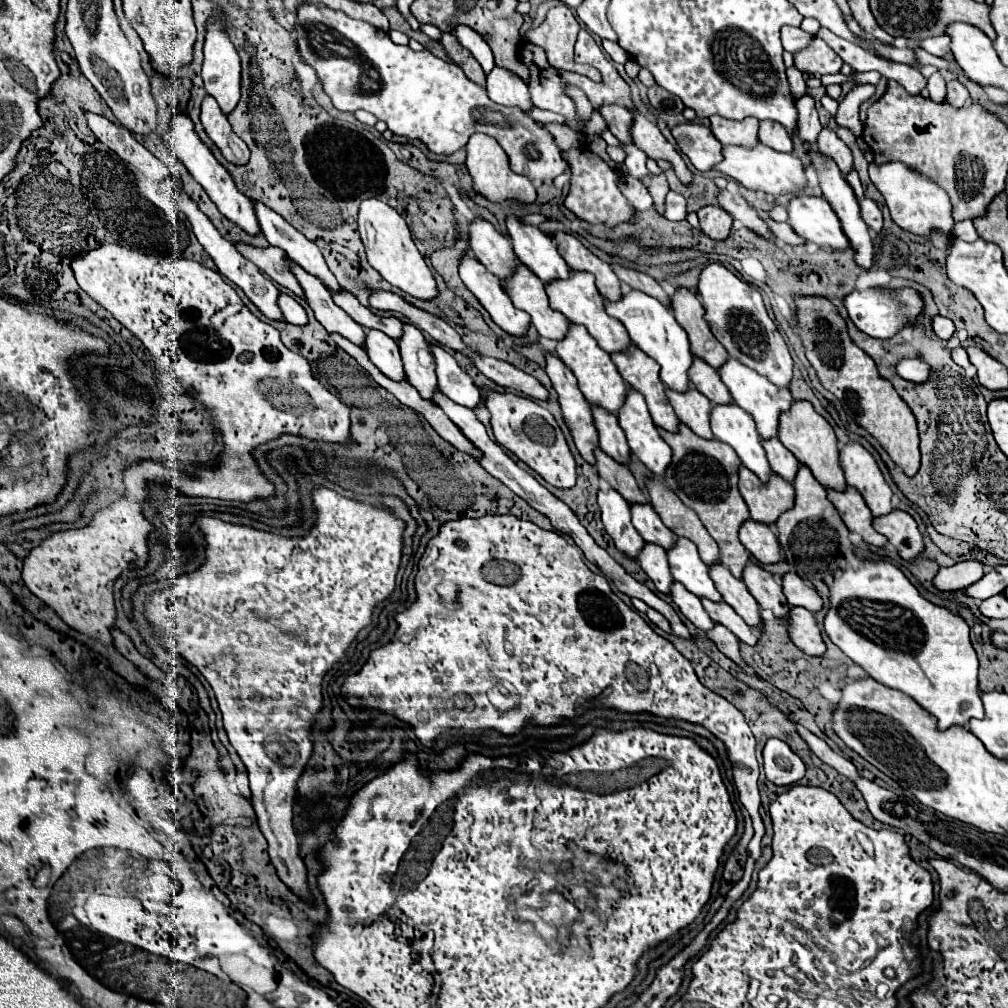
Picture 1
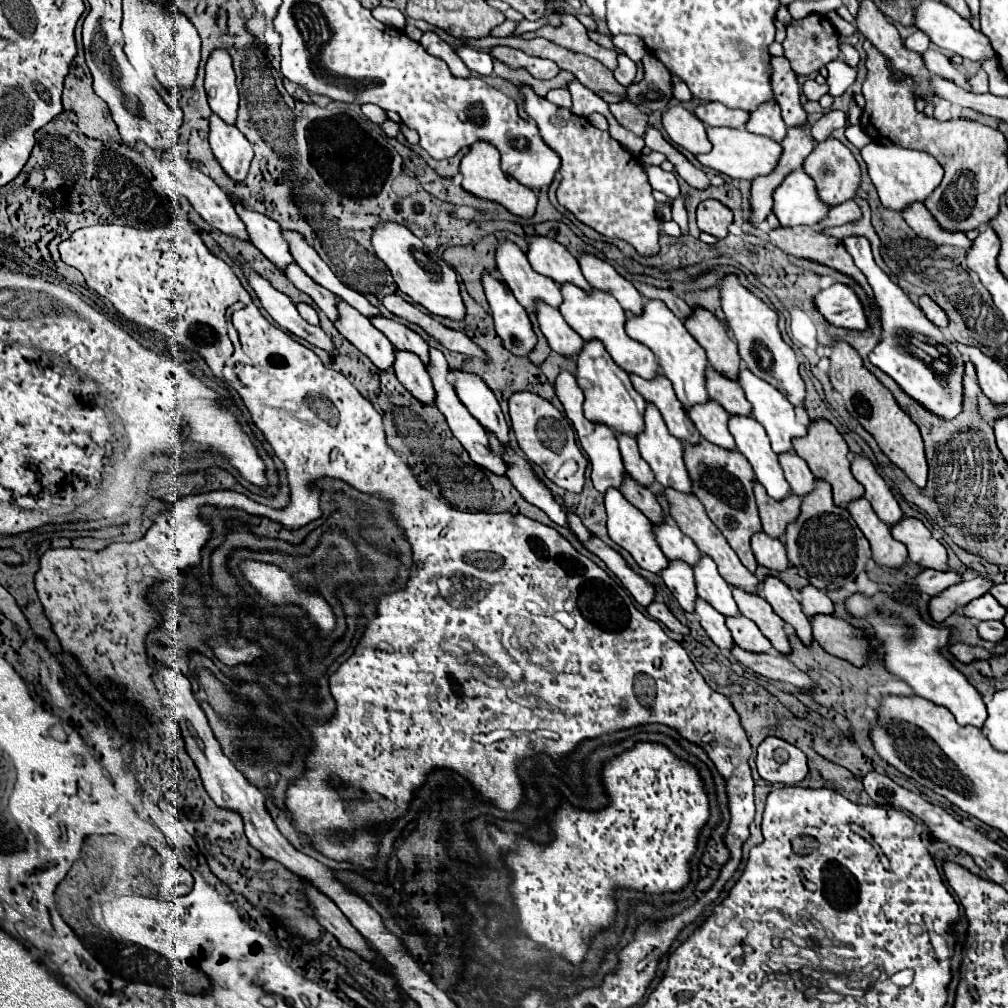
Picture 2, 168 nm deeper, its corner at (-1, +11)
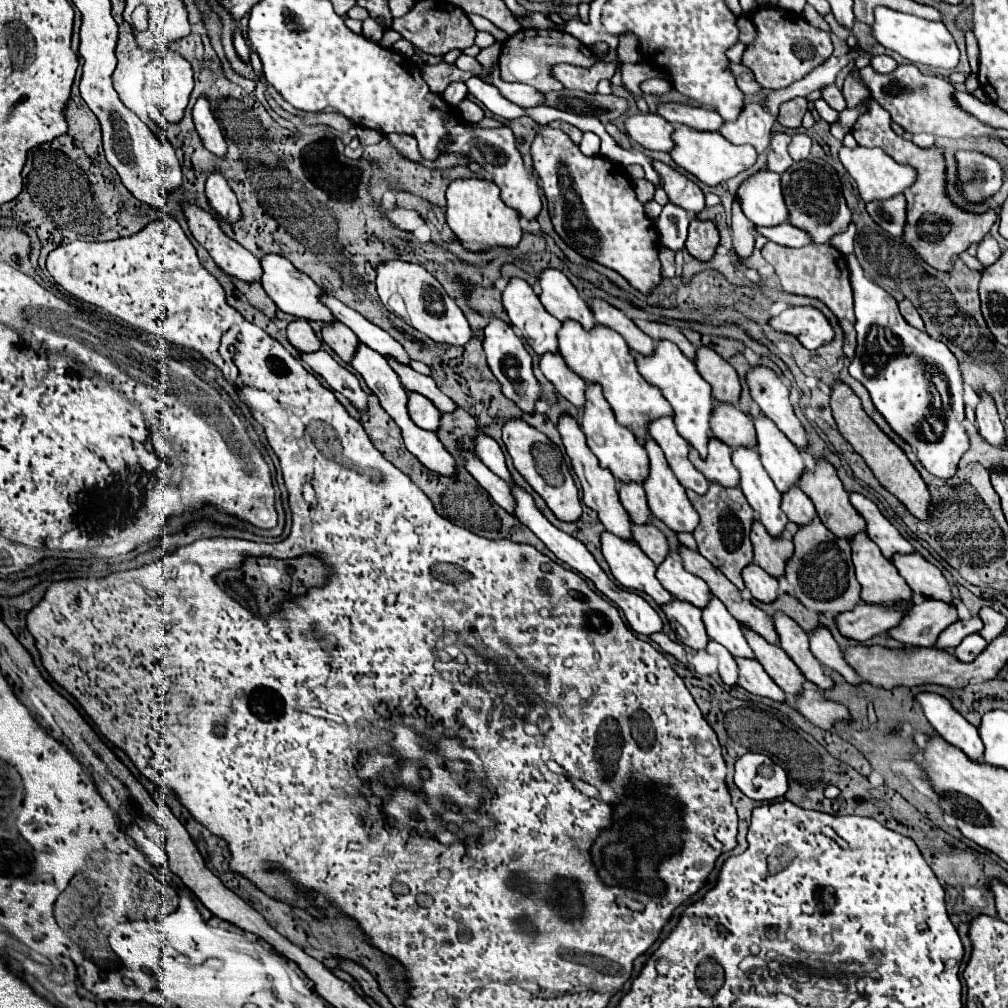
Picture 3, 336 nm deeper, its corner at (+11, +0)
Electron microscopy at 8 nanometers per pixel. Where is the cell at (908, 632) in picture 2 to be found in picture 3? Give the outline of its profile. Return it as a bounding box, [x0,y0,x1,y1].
[916,693,984,759]

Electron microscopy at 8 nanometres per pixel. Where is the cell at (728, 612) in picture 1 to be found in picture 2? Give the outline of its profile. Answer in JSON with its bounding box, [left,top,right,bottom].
[726,616,772,654]

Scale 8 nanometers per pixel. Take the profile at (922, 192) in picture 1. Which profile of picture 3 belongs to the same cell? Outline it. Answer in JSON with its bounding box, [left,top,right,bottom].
[840,147,918,203]

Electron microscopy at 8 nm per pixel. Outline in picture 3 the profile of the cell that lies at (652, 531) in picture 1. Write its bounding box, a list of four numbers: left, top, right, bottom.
[656,555,708,607]

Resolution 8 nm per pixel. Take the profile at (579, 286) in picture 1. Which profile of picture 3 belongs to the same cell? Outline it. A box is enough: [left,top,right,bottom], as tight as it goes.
[558,319,672,441]

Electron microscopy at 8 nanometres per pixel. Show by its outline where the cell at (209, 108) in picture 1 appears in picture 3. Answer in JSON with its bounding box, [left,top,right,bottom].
[206,169,240,221]

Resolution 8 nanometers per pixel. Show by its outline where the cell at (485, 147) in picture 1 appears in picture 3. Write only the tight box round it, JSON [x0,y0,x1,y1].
[446,177,522,251]

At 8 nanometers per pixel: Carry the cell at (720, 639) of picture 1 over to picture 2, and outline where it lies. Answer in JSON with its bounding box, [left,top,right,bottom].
[732,646,814,690]

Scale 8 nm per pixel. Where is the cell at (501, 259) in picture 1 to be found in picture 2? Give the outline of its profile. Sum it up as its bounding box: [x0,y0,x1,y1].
[496,242,562,312]

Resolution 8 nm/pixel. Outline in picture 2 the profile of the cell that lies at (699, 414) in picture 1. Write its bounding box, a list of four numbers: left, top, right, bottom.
[688,400,736,450]

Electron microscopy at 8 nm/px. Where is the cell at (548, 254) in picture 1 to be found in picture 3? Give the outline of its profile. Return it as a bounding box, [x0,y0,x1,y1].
[538,269,594,329]

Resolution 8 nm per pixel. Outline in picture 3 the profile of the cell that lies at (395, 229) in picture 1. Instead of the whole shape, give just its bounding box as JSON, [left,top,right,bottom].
[376,261,472,345]

